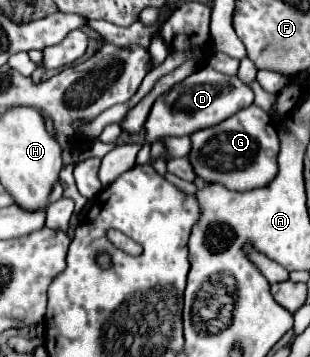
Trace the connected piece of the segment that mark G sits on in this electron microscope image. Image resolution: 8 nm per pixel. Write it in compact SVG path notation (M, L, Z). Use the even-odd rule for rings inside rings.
M250 105L210 129L196 131L192 135L190 163L204 181L222 183L232 189L256 189L274 179L278 149L278 133L270 115L258 105Z

